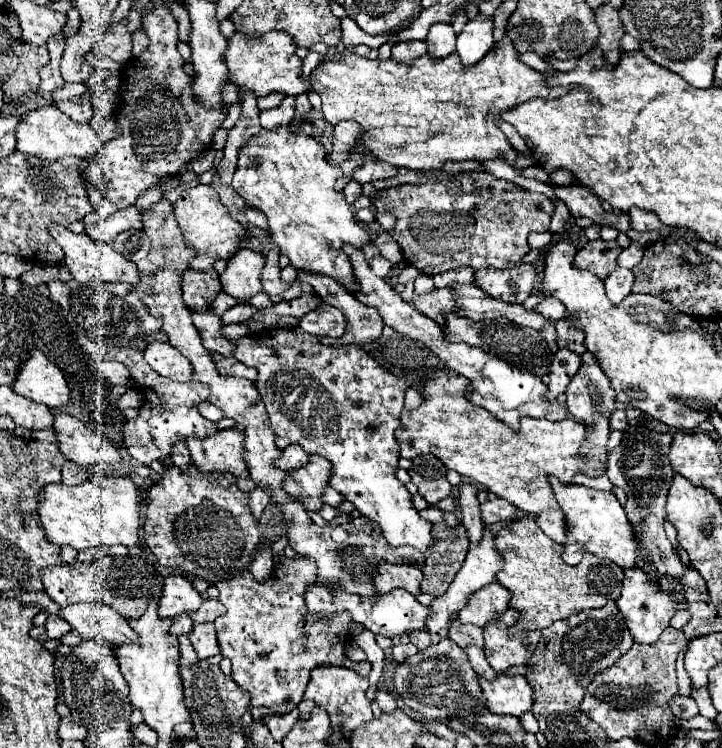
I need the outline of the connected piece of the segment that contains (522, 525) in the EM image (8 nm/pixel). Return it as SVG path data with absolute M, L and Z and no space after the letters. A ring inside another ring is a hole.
M527 515L503 527L495 537L495 547L505 559L497 581L511 591L513 597L509 605L521 613L517 625L525 631L545 629L553 621L567 619L585 609L603 607L607 601L615 601L621 595L623 569L619 565L601 563L587 555L577 567L569 567L563 561L561 547L539 529L535 515Z

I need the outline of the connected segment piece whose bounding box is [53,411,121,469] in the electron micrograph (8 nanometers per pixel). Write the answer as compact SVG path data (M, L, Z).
M57 411L53 427L59 433L59 449L63 455L83 469L91 469L99 463L117 463L121 459L109 439L87 429L79 419L67 413Z

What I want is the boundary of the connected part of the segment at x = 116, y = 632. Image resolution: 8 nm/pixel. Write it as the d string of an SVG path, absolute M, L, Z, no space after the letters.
M75 603L75 605L67 605L67 607L61 607L59 615L75 631L79 631L79 635L83 639L105 639L105 641L113 643L113 649L119 647L119 643L133 643L137 639L135 631L129 627L129 623L119 613L115 613L111 607L107 607L105 603Z

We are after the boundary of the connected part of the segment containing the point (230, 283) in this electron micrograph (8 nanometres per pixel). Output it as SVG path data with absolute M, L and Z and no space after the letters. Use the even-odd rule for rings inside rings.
M241 249L227 261L227 269L221 273L223 289L235 299L251 299L253 295L263 291L261 285L263 271L263 255L251 249Z

